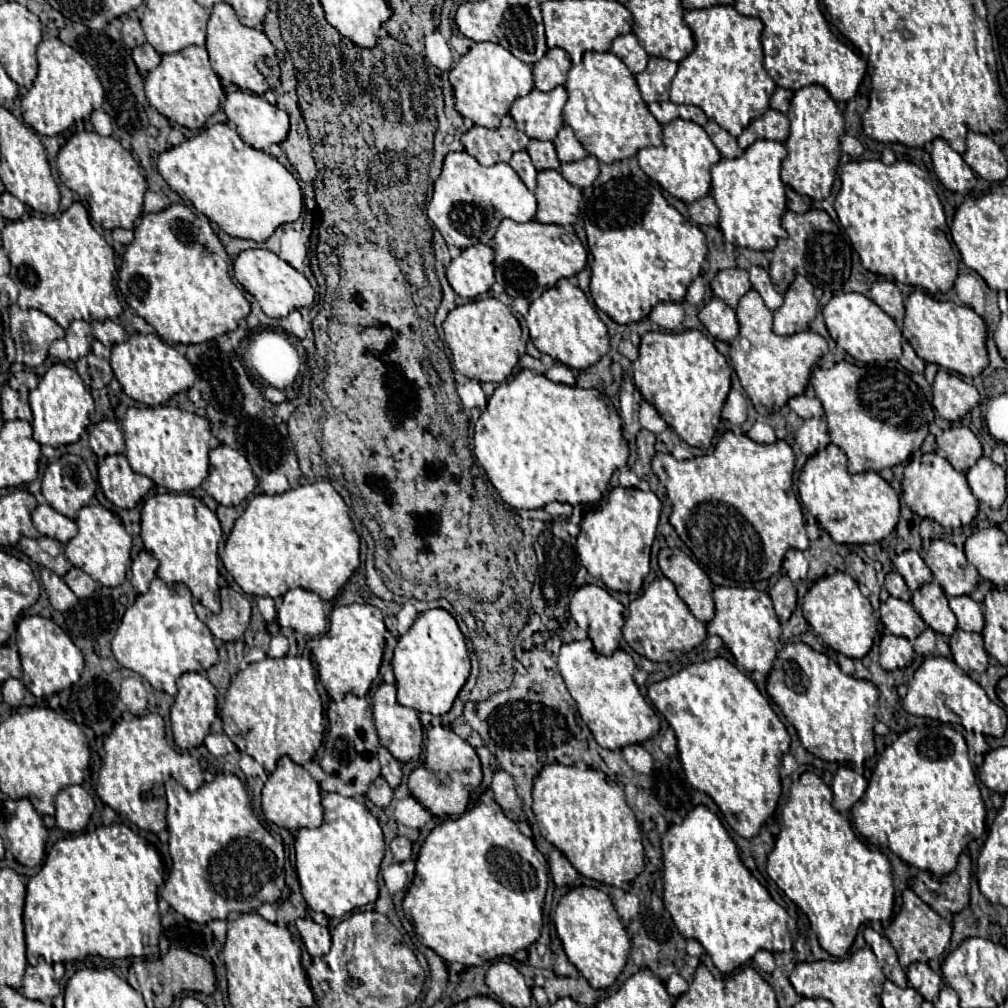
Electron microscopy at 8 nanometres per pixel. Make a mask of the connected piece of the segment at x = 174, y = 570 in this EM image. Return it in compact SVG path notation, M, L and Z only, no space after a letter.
M162 493L148 497L140 511L142 531L140 537L148 553L158 559L158 577L166 583L186 583L194 599L220 613L218 597L218 541L222 537L220 521L200 499L188 493Z

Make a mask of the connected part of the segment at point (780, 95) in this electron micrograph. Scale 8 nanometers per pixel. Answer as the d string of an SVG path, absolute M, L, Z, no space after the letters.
M778 87L776 91L774 91L774 95L772 95L772 99L770 99L770 107L772 109L778 109L778 111L782 111L782 113L786 113L788 111L788 107L790 107L790 99L792 99L792 91L790 89L782 89L782 87Z

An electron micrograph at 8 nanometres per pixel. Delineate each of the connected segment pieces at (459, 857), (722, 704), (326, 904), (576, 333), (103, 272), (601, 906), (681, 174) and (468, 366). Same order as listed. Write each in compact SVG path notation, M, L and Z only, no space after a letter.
M480 803L472 811L436 825L426 837L418 861L416 877L408 887L402 909L416 923L422 945L436 951L446 963L484 965L502 955L514 955L518 949L530 947L542 929L542 905L548 887L548 861L534 847L532 839L522 835L518 825L506 819L498 803Z
M724 657L688 665L672 677L652 683L648 697L676 733L682 769L692 787L716 801L726 823L738 835L746 839L758 835L776 809L778 771L790 747L790 735L768 699Z
M328 793L322 799L324 823L318 829L300 829L296 837L296 875L312 911L344 917L352 909L378 899L378 869L384 859L384 837L376 817L364 803Z
M560 279L552 289L532 301L526 315L526 325L530 329L530 339L538 351L572 369L588 369L596 365L598 359L610 349L606 325L590 305L588 297L582 293L582 289L572 285L568 279Z
M72 203L60 217L8 221L2 231L2 243L12 263L10 277L18 285L18 305L22 309L38 309L64 329L80 317L92 323L122 313L114 289L114 249L90 225L82 203Z
M574 887L560 897L554 911L554 925L570 963L576 965L586 981L594 989L610 987L622 973L630 953L626 927L620 921L610 897L596 887Z
M674 119L664 125L664 141L660 147L646 147L638 151L638 161L642 171L658 181L662 189L670 195L678 197L684 203L694 203L696 199L710 193L710 167L720 161L720 151L710 141L706 131L694 123L684 119Z
M484 297L452 309L444 321L444 337L452 351L456 369L468 379L502 383L520 359L520 323L514 313L498 299Z

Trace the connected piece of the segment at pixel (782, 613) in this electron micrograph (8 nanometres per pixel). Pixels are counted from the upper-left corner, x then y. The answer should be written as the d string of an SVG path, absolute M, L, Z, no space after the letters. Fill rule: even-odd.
M782 575L782 577L778 579L778 583L770 589L770 597L772 597L772 601L774 601L776 615L778 615L782 621L786 621L786 619L792 615L794 607L796 607L796 589L794 589L792 581L790 581L786 575Z

